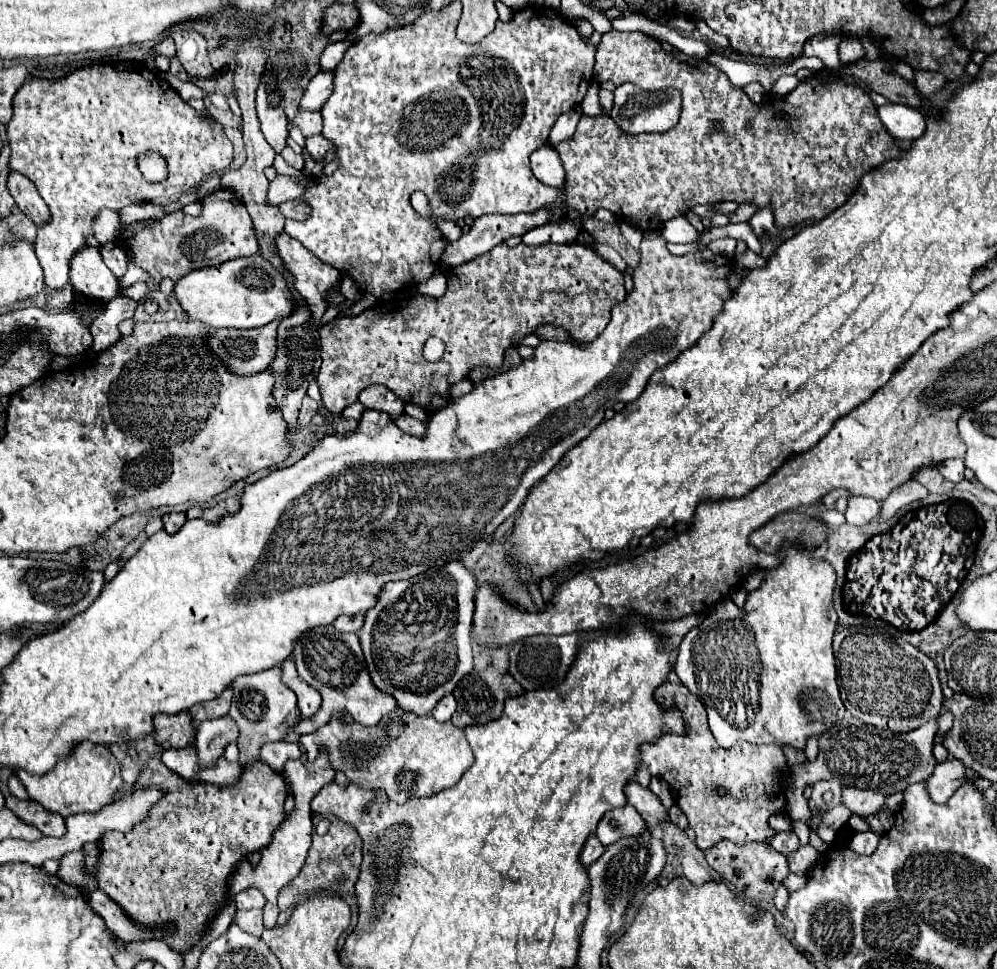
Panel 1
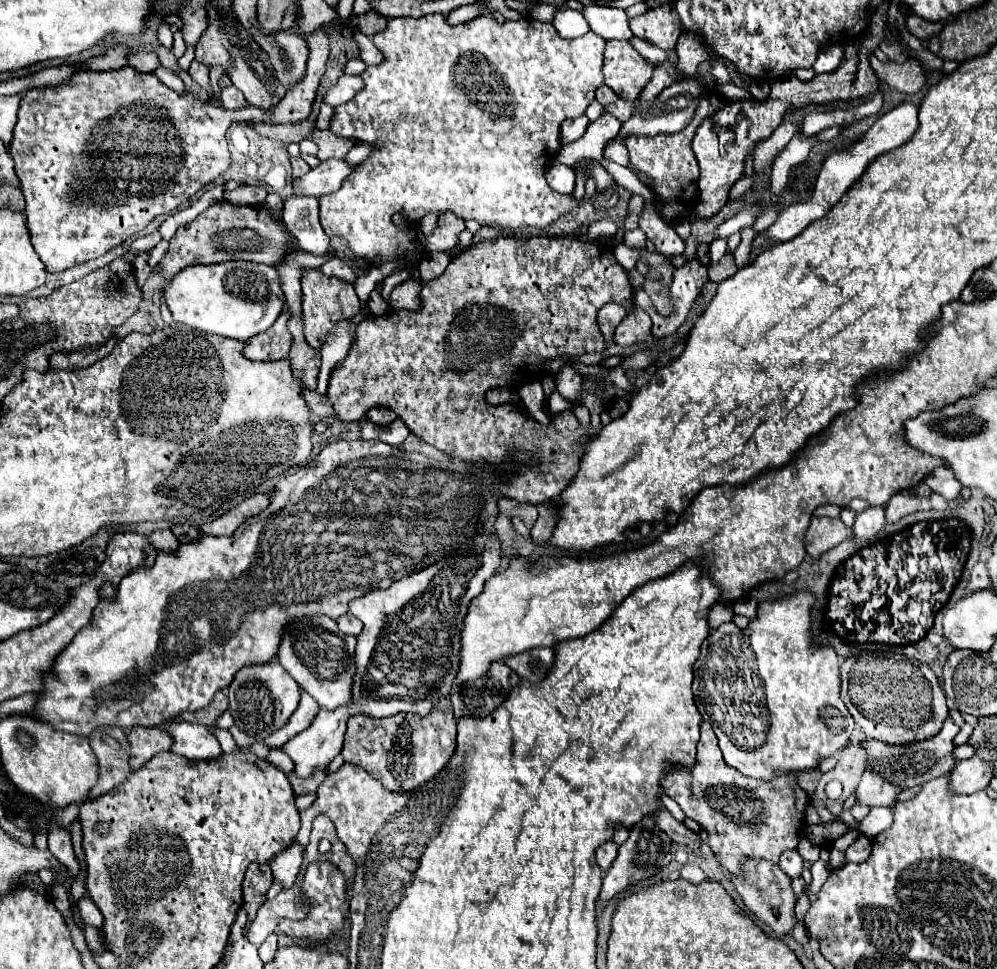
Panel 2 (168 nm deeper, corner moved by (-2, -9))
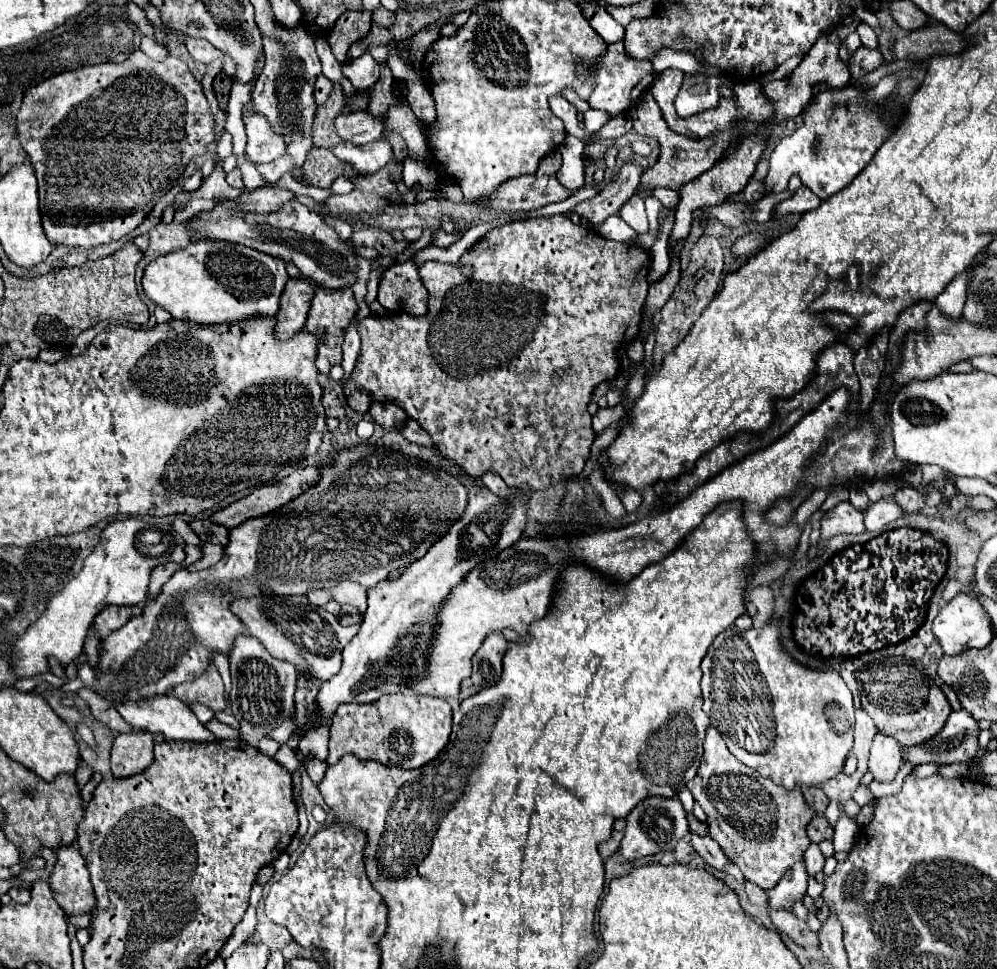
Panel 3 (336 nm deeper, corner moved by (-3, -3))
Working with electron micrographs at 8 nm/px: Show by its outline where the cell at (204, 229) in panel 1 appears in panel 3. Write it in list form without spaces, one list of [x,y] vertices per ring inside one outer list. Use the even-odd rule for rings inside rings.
[[[220,201],[216,203],[214,211],[204,213],[200,219],[192,221],[196,227],[196,237],[198,239],[214,239],[214,241],[230,241],[230,243],[240,243],[240,245],[248,245],[252,249],[258,249],[262,253],[268,253],[272,257],[280,257],[284,261],[294,261],[294,265],[300,269],[300,273],[304,277],[310,277],[316,285],[324,287],[324,289],[344,289],[344,287],[352,287],[358,277],[356,277],[356,269],[358,269],[358,261],[360,257],[354,253],[350,241],[344,241],[332,225],[326,223],[326,219],[314,211],[310,211],[308,207],[304,207],[302,203],[288,201],[282,205],[280,213],[272,213],[272,215],[248,215],[248,217],[234,217],[230,215],[230,209],[234,207],[234,201]]]

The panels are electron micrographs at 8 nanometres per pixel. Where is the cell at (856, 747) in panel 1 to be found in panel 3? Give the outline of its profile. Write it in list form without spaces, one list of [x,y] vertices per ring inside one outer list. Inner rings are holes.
[[[964,709],[952,711],[944,729],[928,743],[904,749],[904,757],[910,765],[936,763],[968,763],[978,753],[978,721]]]

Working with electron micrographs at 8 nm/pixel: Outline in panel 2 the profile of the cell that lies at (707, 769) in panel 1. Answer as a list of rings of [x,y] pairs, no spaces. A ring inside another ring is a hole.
[[[709,721],[701,723],[701,739],[697,745],[697,761],[693,769],[671,767],[661,787],[679,803],[681,811],[695,819],[707,833],[707,845],[719,863],[739,875],[739,863],[747,857],[779,861],[785,849],[797,847],[803,817],[807,809],[807,793],[795,781],[795,775],[775,775],[775,779],[751,779],[723,761],[717,737]]]

